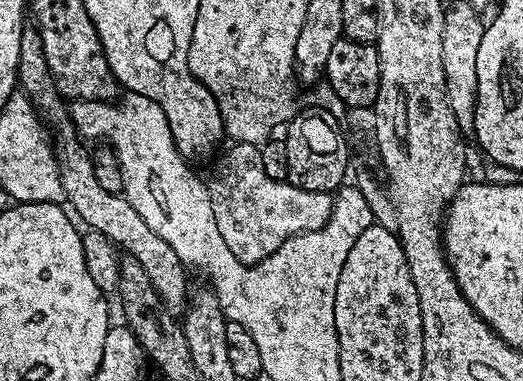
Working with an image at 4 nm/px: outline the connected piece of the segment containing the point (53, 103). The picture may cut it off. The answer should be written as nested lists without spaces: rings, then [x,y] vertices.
[[[25,29],[22,36],[22,48],[18,56],[16,76],[19,89],[28,95],[28,99],[32,101],[32,107],[47,123],[54,135],[56,163],[60,169],[64,197],[71,213],[81,223],[84,221],[86,224],[84,226],[89,231],[102,233],[116,245],[117,250],[134,256],[134,260],[138,260],[138,264],[142,264],[146,276],[150,276],[150,284],[154,284],[154,288],[159,292],[162,304],[166,304],[166,308],[171,314],[183,315],[190,293],[189,271],[178,256],[178,252],[172,247],[171,242],[162,240],[162,236],[158,236],[158,232],[154,232],[154,228],[150,228],[146,224],[146,220],[142,220],[142,216],[138,216],[134,204],[128,201],[123,193],[111,194],[98,184],[93,155],[89,148],[87,150],[80,143],[82,141],[81,135],[69,117],[66,99],[60,95],[54,84],[52,73],[46,64],[46,52],[42,48],[42,40],[35,29]]]

